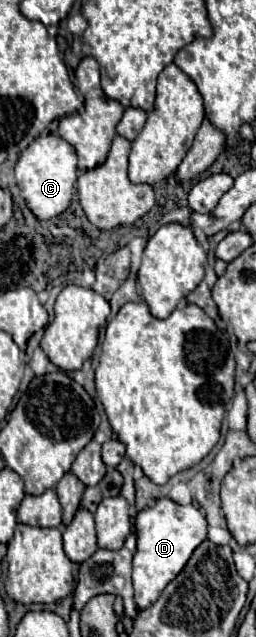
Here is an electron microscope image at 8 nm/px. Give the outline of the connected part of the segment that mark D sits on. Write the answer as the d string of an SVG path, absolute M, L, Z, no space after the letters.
M161 497L155 501L153 507L147 507L137 513L135 533L137 533L137 553L133 557L135 601L139 609L147 609L151 607L151 603L155 603L155 599L159 599L167 583L171 583L179 575L195 547L207 539L207 519L203 511L193 503L179 505L167 497Z

